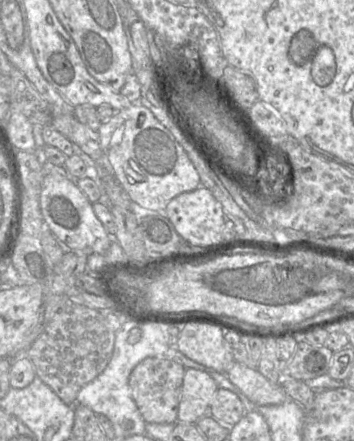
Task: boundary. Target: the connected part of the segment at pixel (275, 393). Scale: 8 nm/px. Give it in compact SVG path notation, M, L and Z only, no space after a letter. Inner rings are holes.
M234 362L226 375L250 401L259 406L279 405L287 399L285 390L279 384L271 383L257 368Z

